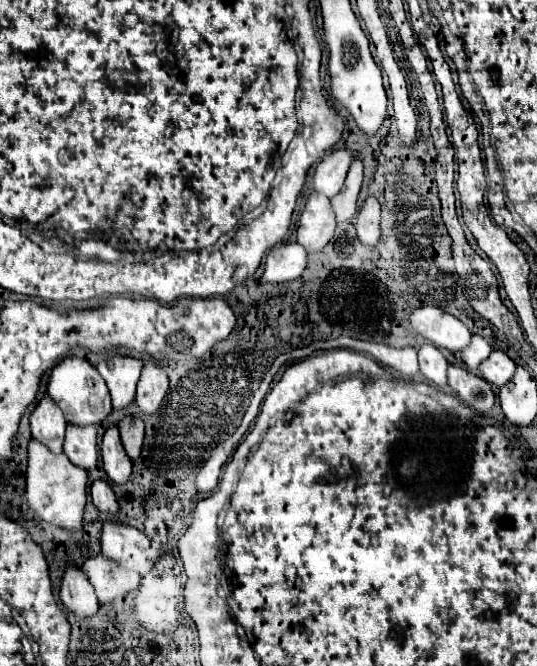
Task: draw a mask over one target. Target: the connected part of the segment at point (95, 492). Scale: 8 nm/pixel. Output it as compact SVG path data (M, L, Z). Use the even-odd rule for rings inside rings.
M95 480L91 484L91 498L93 498L93 504L101 510L101 512L107 512L111 516L117 514L119 506L117 506L117 498L111 490L111 486L105 482L105 480Z

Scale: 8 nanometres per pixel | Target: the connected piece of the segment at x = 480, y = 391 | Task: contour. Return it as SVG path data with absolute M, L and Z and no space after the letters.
M449 364L447 368L447 382L449 386L459 394L459 398L475 408L477 412L487 412L489 408L493 408L495 404L495 392L493 388L479 376L475 376L473 372L467 372L459 366Z

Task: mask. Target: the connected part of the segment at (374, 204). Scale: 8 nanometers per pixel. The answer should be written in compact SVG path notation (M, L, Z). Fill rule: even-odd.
M369 196L359 208L357 220L355 220L357 236L367 246L377 246L379 242L379 216L381 216L379 200L375 196Z

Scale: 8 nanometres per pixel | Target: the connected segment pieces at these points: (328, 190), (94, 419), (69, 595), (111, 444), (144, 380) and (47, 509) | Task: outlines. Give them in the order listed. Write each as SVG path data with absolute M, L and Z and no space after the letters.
M337 146L331 150L317 166L315 176L313 176L313 190L325 194L325 196L335 196L347 176L347 170L351 166L353 154L349 152L347 146Z
M71 356L71 358L61 360L53 368L53 372L49 376L49 396L63 410L67 422L81 424L81 426L85 426L85 424L99 426L113 410L111 408L111 396L109 396L105 380L97 372L97 368L93 364L89 364L85 358Z
M67 562L63 582L61 582L61 600L77 616L91 616L97 612L99 602L93 586L87 580L87 574L81 566Z
M109 426L103 434L103 442L101 442L101 458L103 458L103 468L107 472L107 476L117 482L117 484L125 484L131 478L131 468L133 462L127 456L121 440L119 440L119 430L117 426Z
M153 360L143 364L143 372L137 384L137 404L143 414L153 414L161 406L169 388L167 372Z
M35 438L29 440L29 466L27 466L25 496L29 508L49 524L61 528L81 528L85 496L87 496L87 472L69 462L65 454L53 454L45 444Z

